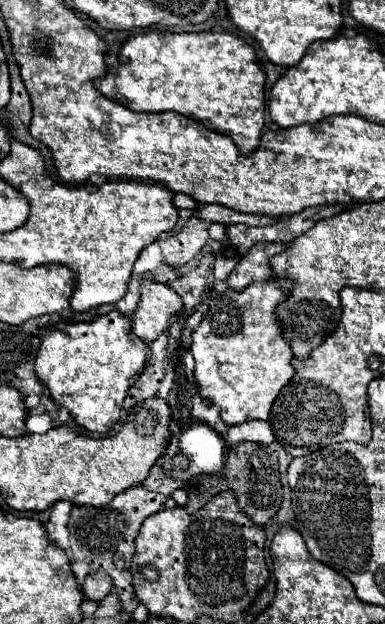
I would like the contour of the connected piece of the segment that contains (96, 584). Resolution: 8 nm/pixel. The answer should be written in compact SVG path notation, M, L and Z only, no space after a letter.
M102 571L90 573L80 587L84 599L90 599L90 601L102 601L110 593L110 589L112 589L112 579L106 577L106 573Z

